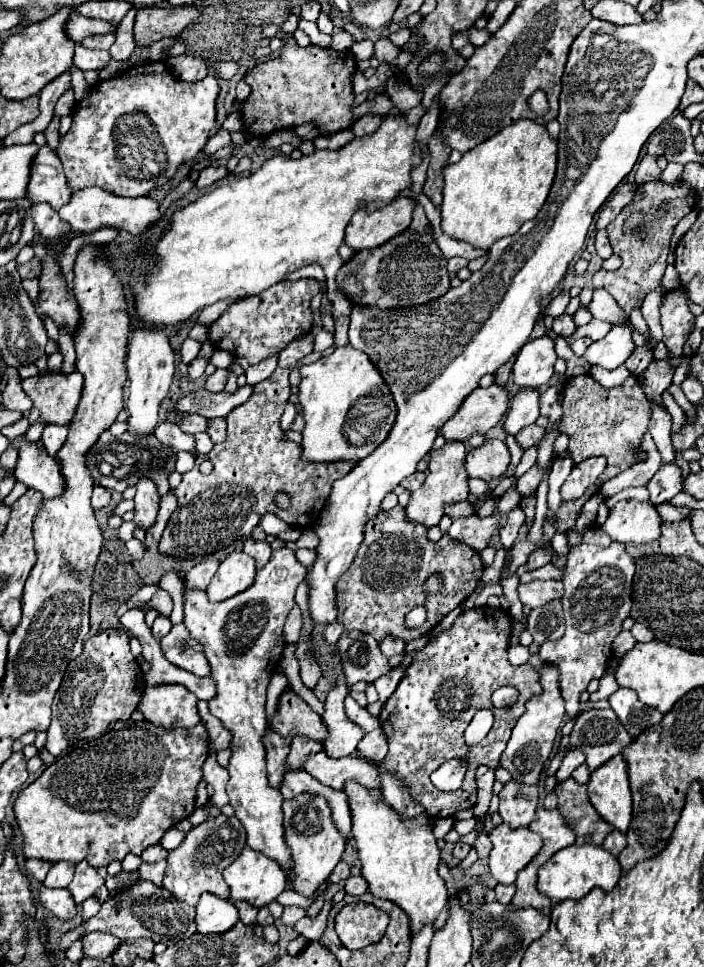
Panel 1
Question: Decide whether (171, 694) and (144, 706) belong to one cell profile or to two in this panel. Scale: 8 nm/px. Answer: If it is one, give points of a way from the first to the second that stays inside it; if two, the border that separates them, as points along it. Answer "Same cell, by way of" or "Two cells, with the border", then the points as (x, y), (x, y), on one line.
Same cell, by way of (156, 696)

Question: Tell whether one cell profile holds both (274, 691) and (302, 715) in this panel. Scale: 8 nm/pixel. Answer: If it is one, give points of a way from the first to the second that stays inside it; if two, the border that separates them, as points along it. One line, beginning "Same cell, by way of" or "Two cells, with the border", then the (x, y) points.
Two cells, with the border (271, 722), (272, 717), (275, 715), (277, 711), (279, 697), (281, 697), (282, 693), (284, 691), (287, 691), (288, 689)

